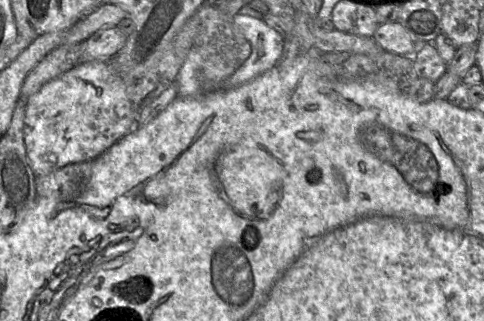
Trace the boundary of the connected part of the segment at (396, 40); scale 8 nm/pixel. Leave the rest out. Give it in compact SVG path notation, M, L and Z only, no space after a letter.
M399 22L380 24L373 38L383 50L403 56L413 56L419 46Z

